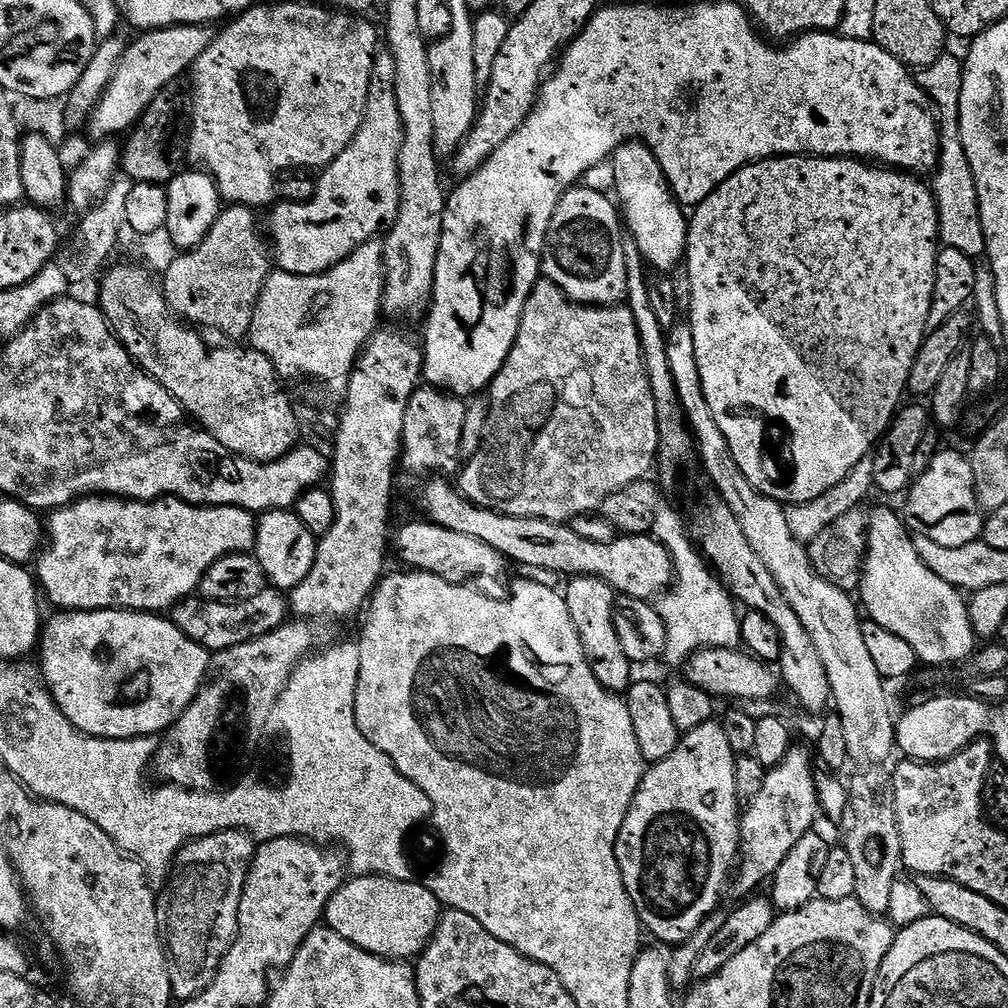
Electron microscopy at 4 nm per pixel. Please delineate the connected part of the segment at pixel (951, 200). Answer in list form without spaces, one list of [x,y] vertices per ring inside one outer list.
[[[951,54],[940,56],[930,66],[919,69],[914,79],[932,101],[940,129],[938,167],[931,177],[933,180],[930,180],[930,191],[936,197],[940,223],[939,241],[945,247],[959,250],[972,259],[979,259],[985,255],[985,234],[980,221],[980,203],[974,182],[974,170],[970,170],[970,158],[966,158],[960,133],[960,99],[964,81],[961,57],[951,56]]]

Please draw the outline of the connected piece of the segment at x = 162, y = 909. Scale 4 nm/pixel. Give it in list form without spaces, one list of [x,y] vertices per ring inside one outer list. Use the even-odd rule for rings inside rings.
[[[228,831],[210,834],[200,840],[192,840],[179,851],[172,864],[171,875],[166,881],[166,893],[159,895],[156,902],[158,930],[164,953],[168,959],[168,973],[173,997],[183,1002],[194,998],[218,974],[218,966],[230,950],[238,930],[238,906],[246,882],[248,865],[257,850],[251,836],[244,831]]]

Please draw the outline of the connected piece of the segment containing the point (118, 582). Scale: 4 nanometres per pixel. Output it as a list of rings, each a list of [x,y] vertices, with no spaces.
[[[86,496],[82,500],[76,500],[73,504],[68,504],[64,508],[57,508],[51,513],[52,516],[49,518],[48,522],[46,520],[46,540],[47,543],[43,545],[42,551],[35,557],[34,560],[34,576],[38,581],[38,588],[41,593],[44,592],[48,595],[48,600],[53,604],[53,609],[63,610],[65,612],[72,613],[84,613],[84,612],[97,612],[103,608],[125,608],[128,612],[154,612],[157,614],[167,613],[173,608],[175,604],[180,603],[181,600],[187,600],[199,589],[200,579],[206,574],[206,570],[210,566],[214,566],[214,562],[218,562],[218,558],[223,556],[229,556],[235,552],[247,552],[251,553],[256,547],[256,526],[258,523],[257,517],[253,513],[246,511],[244,508],[229,508],[227,506],[197,506],[195,504],[187,504],[184,500],[178,500],[175,498],[161,498],[159,500],[125,500],[123,498],[105,498],[102,496]]]

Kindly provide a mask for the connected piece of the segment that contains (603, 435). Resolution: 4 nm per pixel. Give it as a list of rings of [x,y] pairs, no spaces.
[[[546,278],[537,280],[536,285],[532,287],[532,293],[526,298],[526,306],[522,310],[522,318],[518,326],[518,336],[514,342],[514,346],[510,350],[510,354],[506,358],[506,362],[502,366],[502,370],[492,380],[490,387],[486,392],[488,402],[488,417],[486,418],[486,430],[482,438],[482,446],[476,451],[475,456],[467,461],[468,464],[464,469],[461,467],[460,480],[458,479],[458,487],[460,495],[466,500],[472,501],[474,504],[479,504],[482,508],[489,508],[495,512],[501,512],[507,516],[521,516],[522,518],[542,518],[543,520],[553,520],[556,524],[570,522],[575,516],[586,516],[595,513],[602,501],[610,498],[610,494],[614,494],[614,490],[622,490],[626,486],[630,486],[634,482],[645,479],[649,475],[648,471],[652,467],[657,467],[658,457],[660,455],[660,423],[658,422],[658,414],[656,413],[656,403],[654,402],[654,394],[652,387],[648,381],[648,372],[644,369],[644,355],[642,354],[642,346],[638,338],[638,326],[634,322],[634,311],[631,307],[625,306],[593,306],[590,304],[578,304],[565,294],[561,288],[554,282],[550,282]]]

